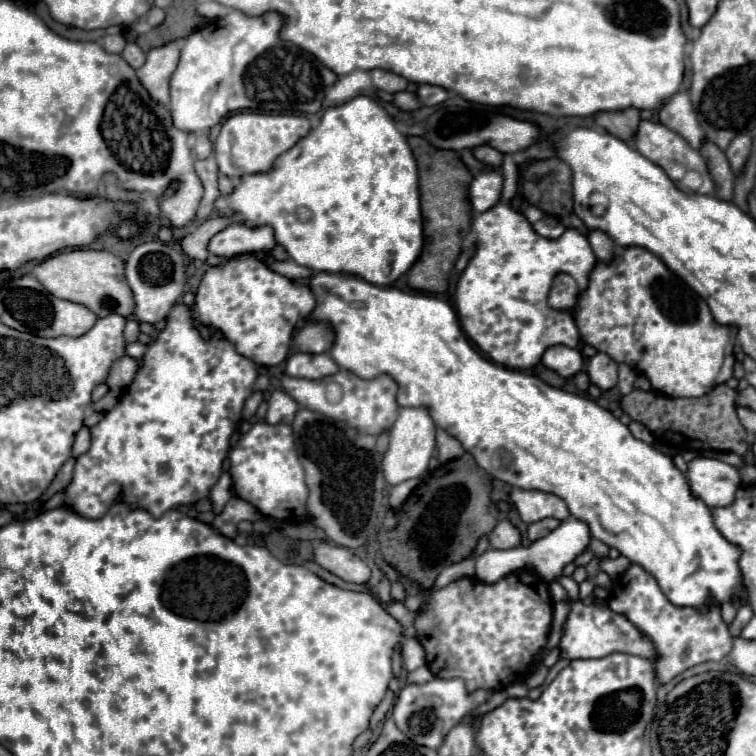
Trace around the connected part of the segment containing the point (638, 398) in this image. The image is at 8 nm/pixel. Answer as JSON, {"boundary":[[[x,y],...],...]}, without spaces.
{"boundary":[[[720,384],[700,398],[666,398],[654,390],[652,392],[634,390],[632,394],[622,398],[622,410],[632,420],[646,424],[656,436],[658,430],[666,430],[664,432],[666,438],[674,440],[676,436],[680,436],[680,442],[688,440],[690,446],[694,444],[692,440],[696,440],[700,442],[700,448],[736,452],[742,456],[748,450],[748,434],[736,416],[734,396],[736,390],[732,390],[728,384]]]}

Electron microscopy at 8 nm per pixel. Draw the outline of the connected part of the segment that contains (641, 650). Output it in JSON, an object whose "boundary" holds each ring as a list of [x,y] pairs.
{"boundary":[[[580,600],[570,602],[570,614],[564,624],[564,634],[560,640],[562,658],[602,658],[614,652],[626,652],[634,656],[642,656],[648,660],[656,660],[658,650],[654,642],[644,636],[626,616],[616,614],[608,608],[608,604],[582,604]]]}

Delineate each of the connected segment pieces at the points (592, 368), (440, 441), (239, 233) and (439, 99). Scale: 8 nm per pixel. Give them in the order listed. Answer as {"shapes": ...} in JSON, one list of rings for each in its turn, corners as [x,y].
{"shapes":[[[[598,352],[588,360],[586,372],[590,376],[590,382],[600,390],[610,390],[618,382],[618,364],[604,352]]],[[[442,428],[436,430],[436,446],[440,452],[440,462],[450,462],[450,460],[460,458],[464,454],[462,444]]],[[[232,222],[228,228],[212,236],[208,250],[216,256],[238,256],[246,252],[258,252],[258,250],[272,250],[276,244],[272,226],[256,226],[250,228],[242,222]]],[[[422,84],[422,86],[418,86],[416,96],[418,96],[422,106],[436,106],[436,104],[442,104],[446,100],[448,92],[444,88],[438,88],[438,86]]]]}

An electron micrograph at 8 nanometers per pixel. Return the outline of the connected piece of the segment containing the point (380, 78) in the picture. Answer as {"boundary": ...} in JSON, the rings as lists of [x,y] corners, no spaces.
{"boundary":[[[370,70],[370,76],[372,76],[372,82],[376,88],[392,92],[392,94],[406,90],[406,84],[408,84],[406,78],[394,74],[394,72],[388,72],[388,70]]]}

